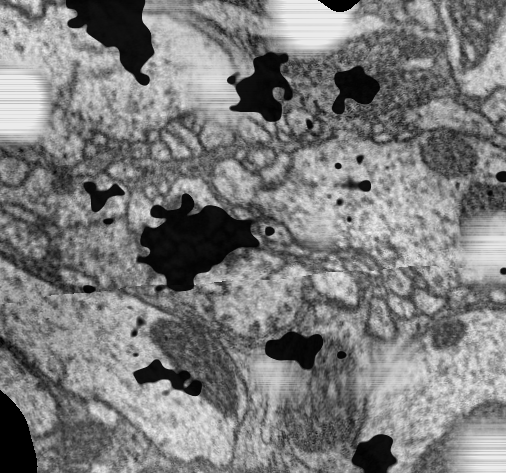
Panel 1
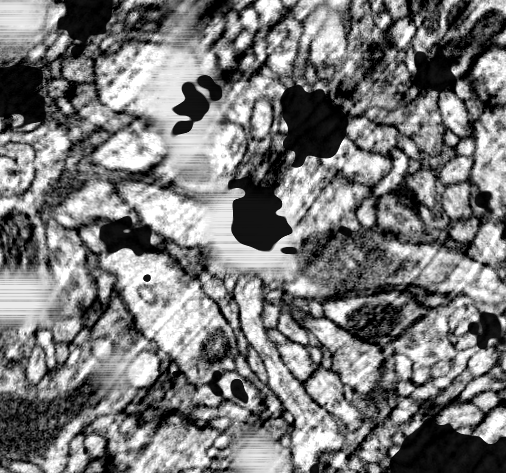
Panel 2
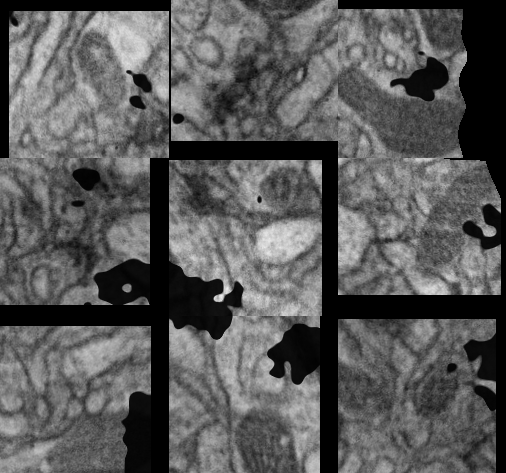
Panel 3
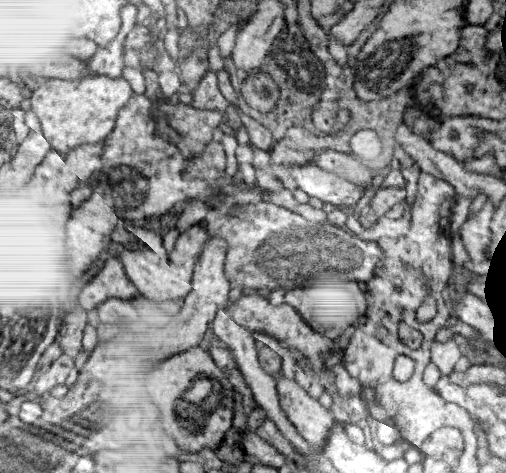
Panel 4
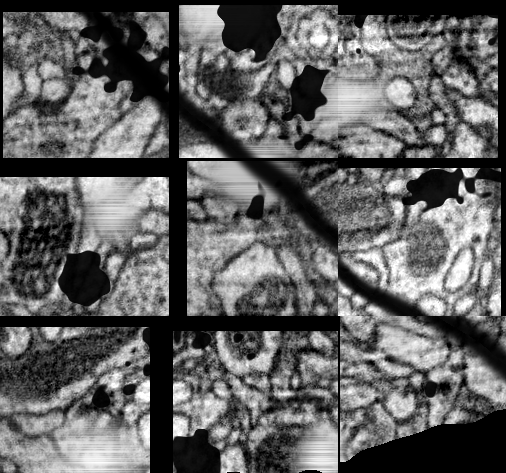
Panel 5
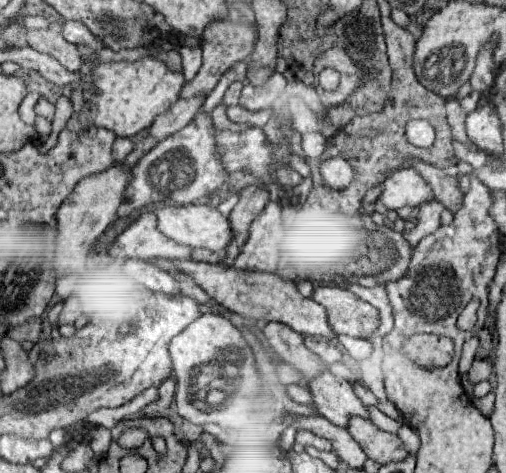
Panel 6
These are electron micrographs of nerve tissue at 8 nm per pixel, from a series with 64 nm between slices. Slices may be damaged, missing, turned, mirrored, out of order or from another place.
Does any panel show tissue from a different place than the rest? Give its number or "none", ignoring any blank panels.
1

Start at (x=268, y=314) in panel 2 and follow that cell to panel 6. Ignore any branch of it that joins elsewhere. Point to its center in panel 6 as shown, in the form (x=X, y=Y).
(x=289, y=346)

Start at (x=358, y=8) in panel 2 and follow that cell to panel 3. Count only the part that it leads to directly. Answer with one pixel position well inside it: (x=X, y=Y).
(x=461, y=331)

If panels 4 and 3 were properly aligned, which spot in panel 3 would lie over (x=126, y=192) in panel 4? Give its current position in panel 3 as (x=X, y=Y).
(x=283, y=193)

